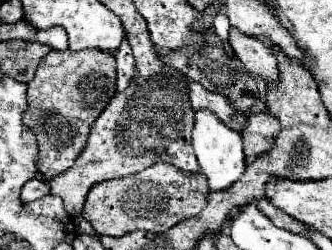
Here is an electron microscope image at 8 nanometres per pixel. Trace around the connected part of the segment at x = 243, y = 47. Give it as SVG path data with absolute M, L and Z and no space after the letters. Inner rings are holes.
M229 29L229 45L235 57L245 65L245 69L253 75L259 75L267 83L277 83L277 61L271 49L261 43L257 37L245 35L237 29Z

